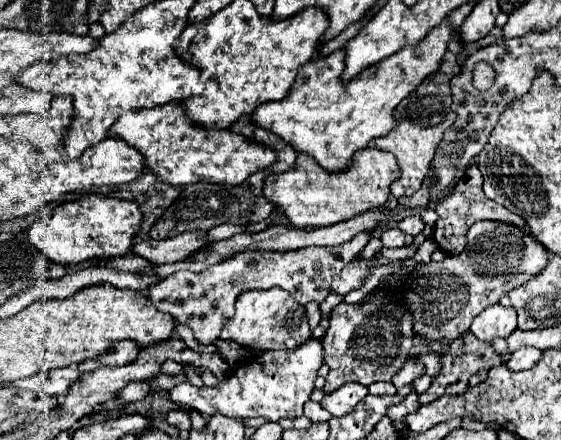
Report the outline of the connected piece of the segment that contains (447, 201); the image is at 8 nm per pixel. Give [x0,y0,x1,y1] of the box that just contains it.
[433,164,529,256]

